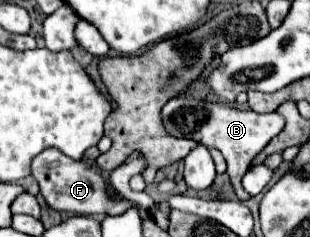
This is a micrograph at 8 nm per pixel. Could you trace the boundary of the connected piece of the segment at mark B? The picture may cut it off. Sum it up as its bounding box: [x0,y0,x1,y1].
[163,97,285,201]

